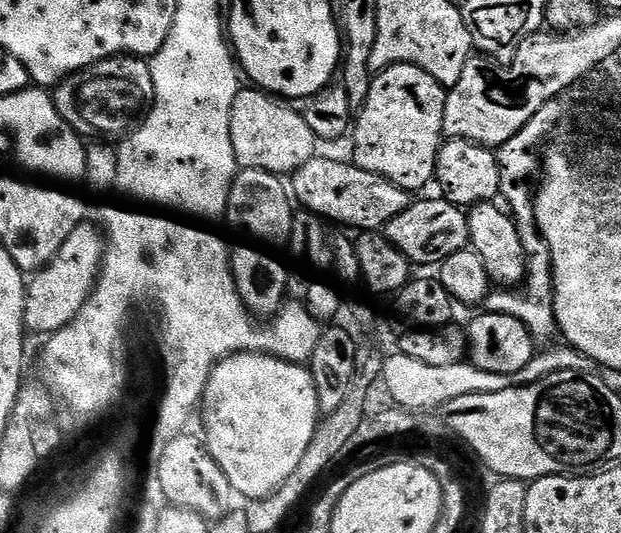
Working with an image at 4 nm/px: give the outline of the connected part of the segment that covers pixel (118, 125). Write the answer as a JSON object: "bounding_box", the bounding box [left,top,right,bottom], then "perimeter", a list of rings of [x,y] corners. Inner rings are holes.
{"bounding_box":[51,54,154,142],"perimeter":[[[127,54],[111,56],[108,60],[67,76],[51,93],[60,117],[77,136],[92,142],[116,142],[135,132],[148,117],[154,97],[149,61]]]}

